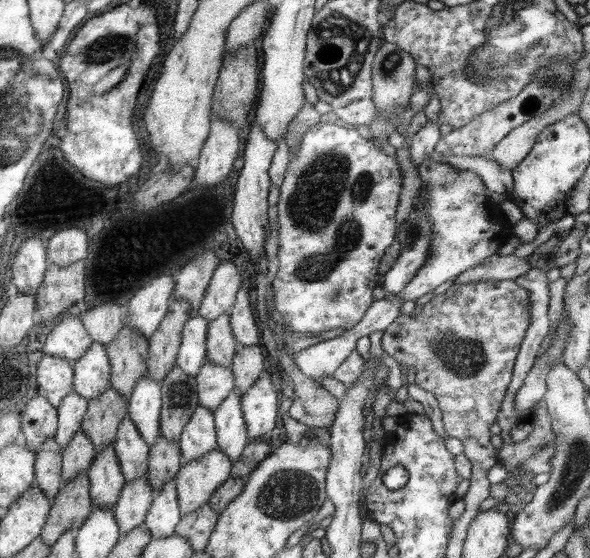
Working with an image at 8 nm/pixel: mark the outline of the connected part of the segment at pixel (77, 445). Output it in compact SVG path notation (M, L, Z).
M77 431L66 448L63 448L63 480L75 479L79 473L88 471L95 459L95 446L86 432Z

